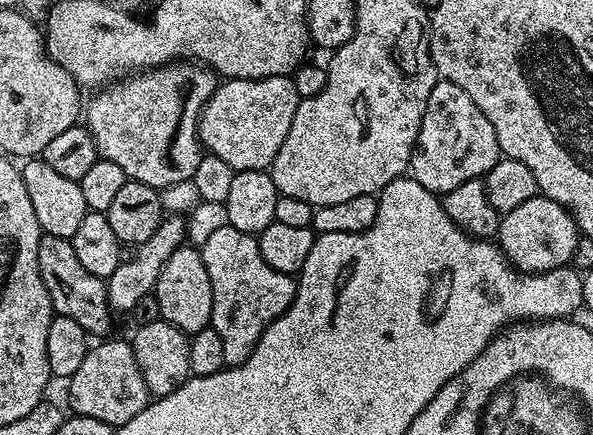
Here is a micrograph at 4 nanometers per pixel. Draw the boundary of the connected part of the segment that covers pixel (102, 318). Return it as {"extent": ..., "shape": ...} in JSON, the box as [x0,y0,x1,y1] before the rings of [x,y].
{"extent":[39,234,111,336],"shape":[[[50,234],[41,235],[39,272],[43,276],[43,284],[47,284],[47,292],[51,296],[54,315],[71,316],[71,320],[78,322],[79,328],[83,328],[85,333],[90,336],[96,336],[96,334],[105,336],[110,333],[108,330],[111,311],[105,291],[106,279],[91,276],[91,272],[87,272],[87,268],[83,268],[83,264],[79,264],[70,239]]]}

